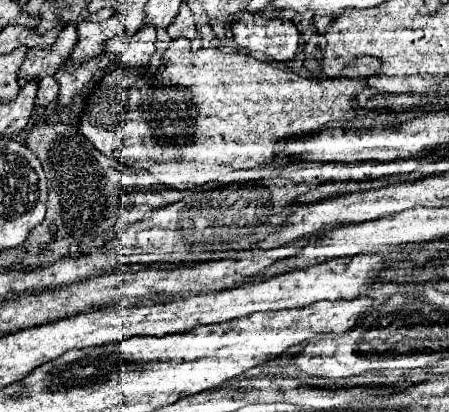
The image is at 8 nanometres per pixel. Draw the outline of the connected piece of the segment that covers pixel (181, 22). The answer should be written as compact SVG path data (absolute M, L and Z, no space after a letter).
M185 3L181 4L179 13L168 27L167 32L172 39L179 37L194 39L199 36L193 14Z

